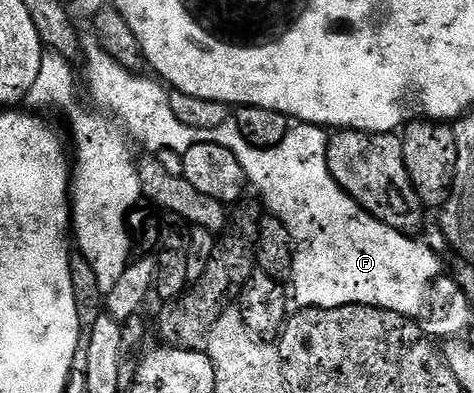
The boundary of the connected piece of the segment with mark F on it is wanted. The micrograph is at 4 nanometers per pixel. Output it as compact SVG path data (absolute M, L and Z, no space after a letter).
M95 47L90 49L86 53L86 81L90 84L90 97L107 113L110 117L105 117L102 113L85 113L82 110L82 105L78 102L78 89L74 86L74 77L70 74L70 69L66 66L67 58L63 54L56 53L53 51L47 52L43 56L42 62L40 63L40 75L36 75L36 83L32 86L28 94L29 104L34 104L33 108L38 111L46 111L42 109L59 109L60 112L66 113L66 117L70 120L70 129L74 132L74 149L72 145L72 237L76 242L76 249L81 256L88 259L88 263L92 263L92 271L96 271L96 283L100 287L100 291L105 295L108 291L112 291L112 287L116 287L116 282L120 280L120 275L124 275L126 266L131 264L132 256L132 233L128 228L128 218L131 216L130 208L133 207L137 201L143 200L142 195L142 180L138 174L137 164L132 160L130 162L130 145L126 142L126 133L118 125L123 125L140 144L146 148L151 154L157 155L162 152L163 149L171 149L174 153L180 153L185 155L188 150L193 147L196 143L216 143L220 147L228 147L232 151L232 155L236 155L236 159L240 159L240 167L244 167L246 172L246 180L251 186L254 185L258 188L258 193L263 197L261 200L264 202L265 208L269 210L273 216L278 217L288 227L288 231L292 235L294 244L296 246L296 252L294 255L294 276L292 278L292 297L299 302L299 306L308 309L331 309L332 307L344 307L345 305L375 305L381 309L387 309L388 311L396 311L402 313L406 317L417 318L427 308L428 305L428 294L431 292L432 286L435 281L441 276L443 272L442 265L439 257L429 249L422 241L414 241L413 236L396 231L392 227L388 227L383 221L377 221L372 214L367 213L362 206L357 205L350 196L343 191L333 175L330 174L330 168L326 162L326 144L328 142L328 133L325 128L321 125L307 125L305 123L295 124L288 131L288 135L284 135L284 139L276 147L271 149L258 149L252 143L248 143L244 139L244 135L238 129L237 124L227 123L216 127L215 129L197 129L196 127L184 127L184 123L180 123L180 119L176 119L175 112L172 111L172 103L170 102L171 90L167 88L161 80L155 79L153 76L142 77L141 72L131 71L125 69L116 59L112 59L112 55L108 55L105 50L101 47Z

